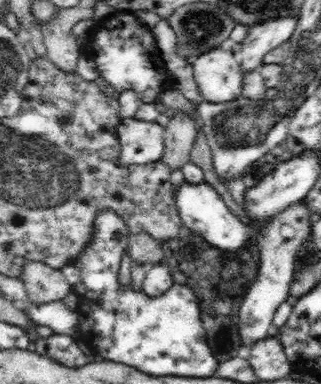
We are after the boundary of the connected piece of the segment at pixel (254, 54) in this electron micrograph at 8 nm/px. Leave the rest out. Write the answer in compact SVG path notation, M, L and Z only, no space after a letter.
M280 17L262 24L254 24L248 29L242 49L238 53L240 65L247 71L258 69L268 51L286 43L295 33L299 17Z

